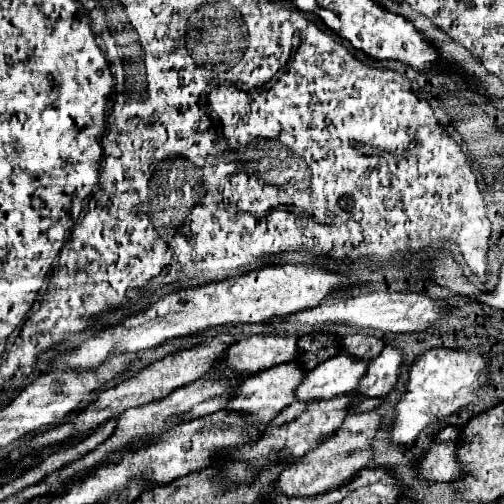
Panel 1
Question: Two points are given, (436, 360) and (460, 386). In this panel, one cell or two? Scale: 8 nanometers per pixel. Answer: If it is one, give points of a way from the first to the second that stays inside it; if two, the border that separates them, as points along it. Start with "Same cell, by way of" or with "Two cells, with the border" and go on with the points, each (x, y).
Same cell, by way of (443, 376)

